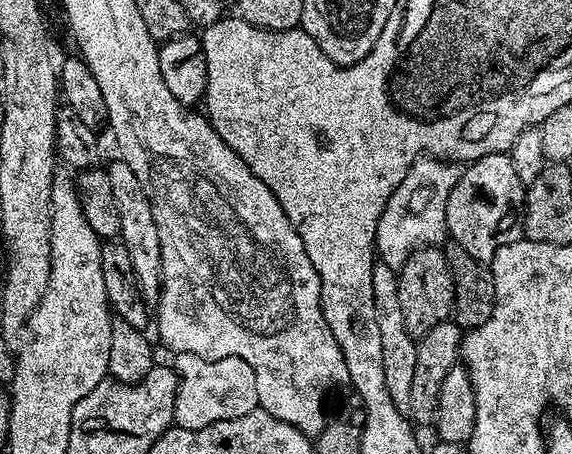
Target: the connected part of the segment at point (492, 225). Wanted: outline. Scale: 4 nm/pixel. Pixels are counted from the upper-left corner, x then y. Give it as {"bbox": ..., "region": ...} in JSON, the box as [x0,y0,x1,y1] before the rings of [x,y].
{"bbox":[446,152,524,262],"region":[[[504,152],[488,154],[467,163],[462,177],[448,194],[446,231],[449,239],[464,246],[474,260],[489,262],[500,245],[507,243],[510,227],[519,223],[523,208],[524,185],[516,174],[511,157]]]}

